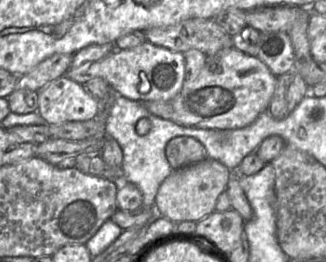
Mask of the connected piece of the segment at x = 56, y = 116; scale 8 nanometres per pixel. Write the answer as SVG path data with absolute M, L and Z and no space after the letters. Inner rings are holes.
M66 75L50 81L39 90L38 97L37 112L46 124L92 119L101 110L101 102Z

